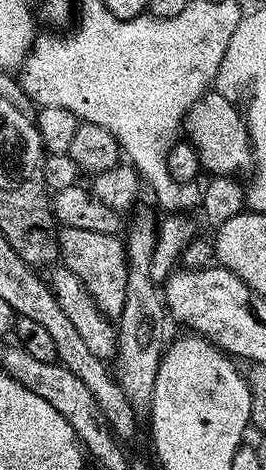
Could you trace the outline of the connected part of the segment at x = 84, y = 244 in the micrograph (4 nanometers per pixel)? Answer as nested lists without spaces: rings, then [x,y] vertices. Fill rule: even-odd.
[[[62,228],[58,232],[59,258],[89,289],[93,301],[108,319],[118,320],[125,306],[127,255],[124,240],[119,235],[93,233],[93,229]]]

